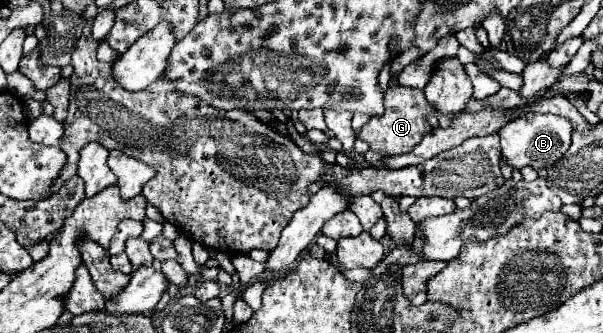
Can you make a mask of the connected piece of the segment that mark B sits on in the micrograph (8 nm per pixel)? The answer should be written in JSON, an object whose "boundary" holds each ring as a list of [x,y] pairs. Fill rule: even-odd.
{"boundary":[[[530,113],[526,117],[518,117],[518,119],[510,121],[498,133],[500,133],[500,143],[502,143],[502,155],[514,171],[520,171],[526,165],[530,165],[532,169],[538,171],[542,167],[554,165],[566,153],[566,149],[570,147],[572,125],[568,119],[558,117],[558,115]]]}

